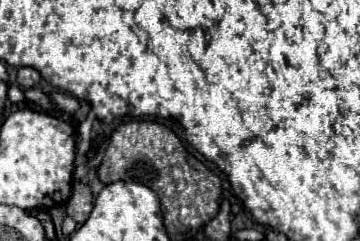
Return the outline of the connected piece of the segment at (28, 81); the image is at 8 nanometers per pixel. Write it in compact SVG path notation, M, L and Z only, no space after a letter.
M21 67L17 71L17 81L19 81L19 85L23 89L31 89L31 87L35 87L41 81L41 75L35 69L31 69L31 67Z

